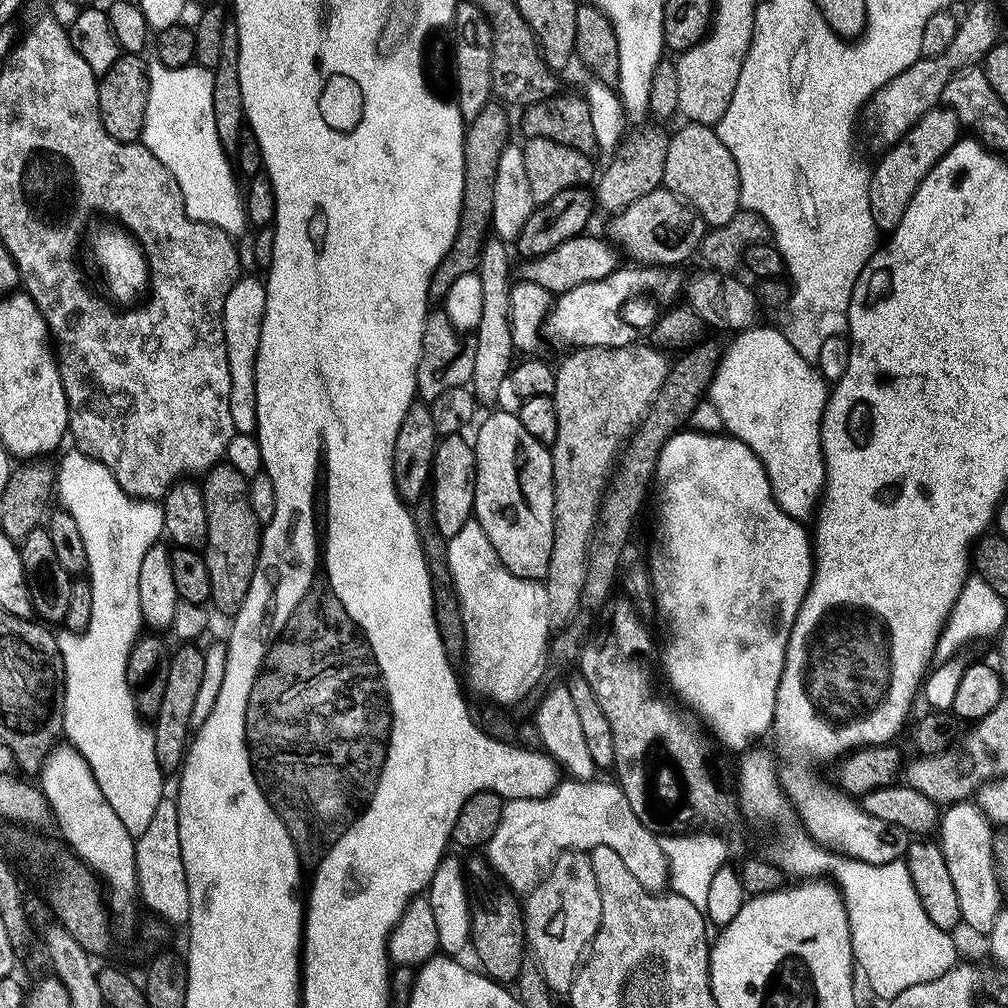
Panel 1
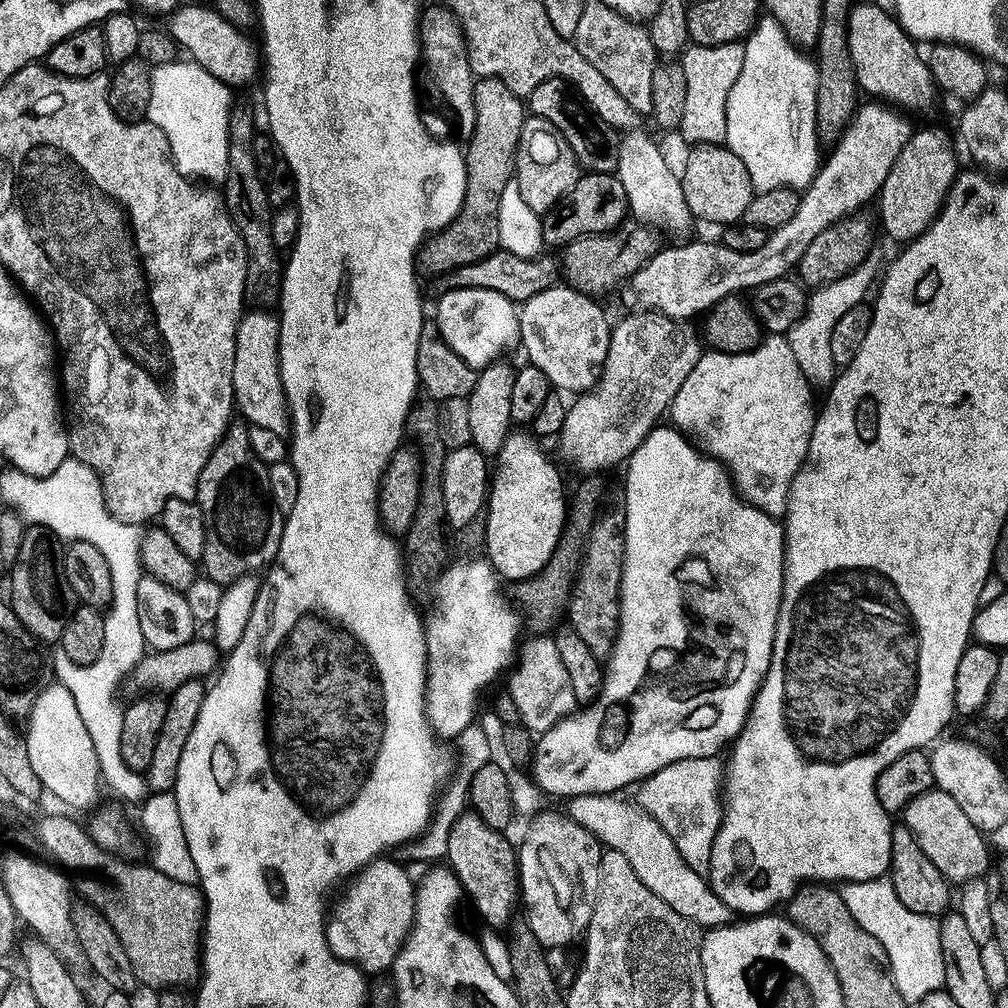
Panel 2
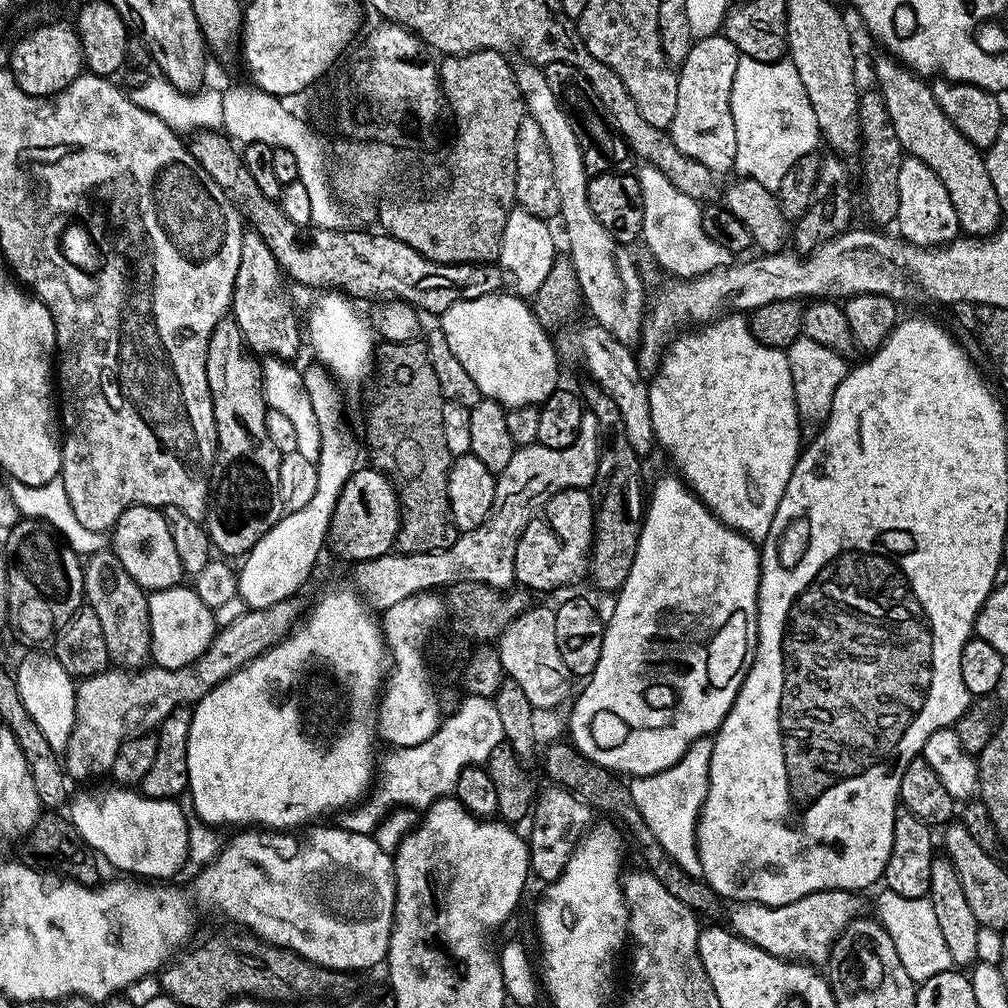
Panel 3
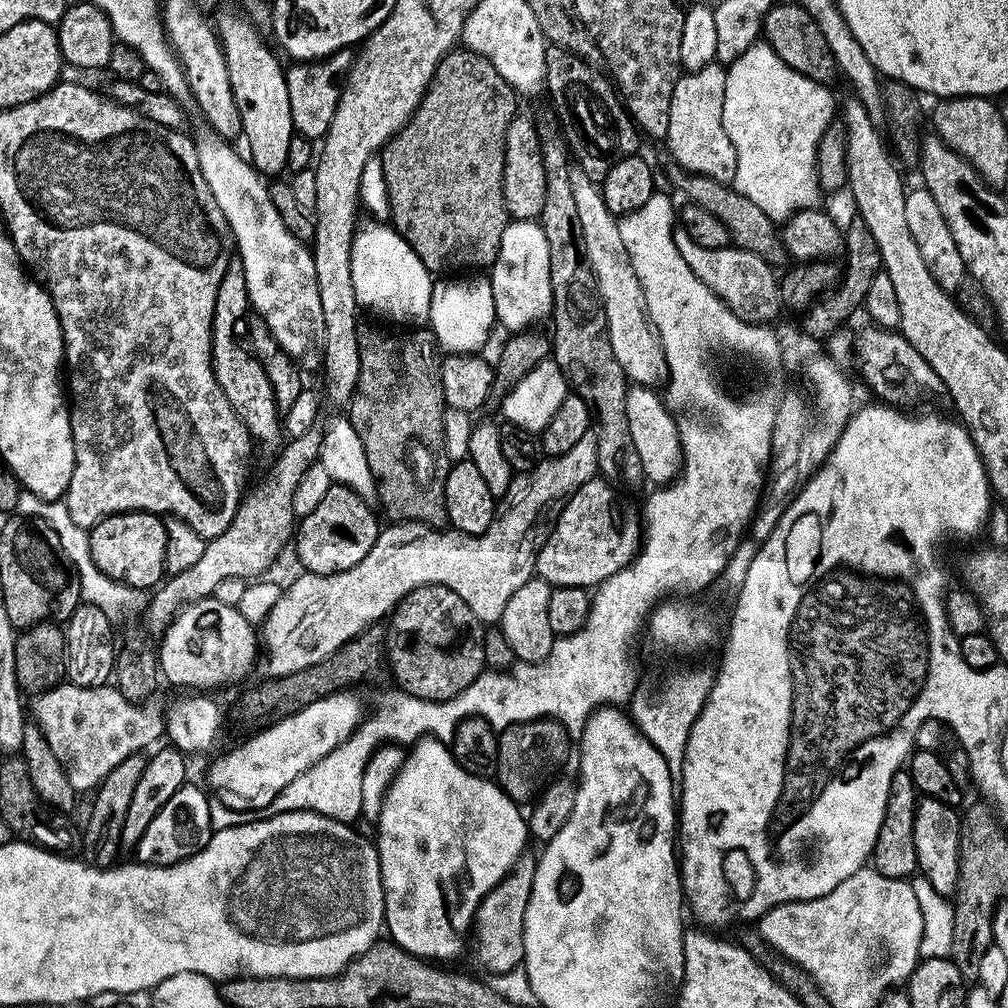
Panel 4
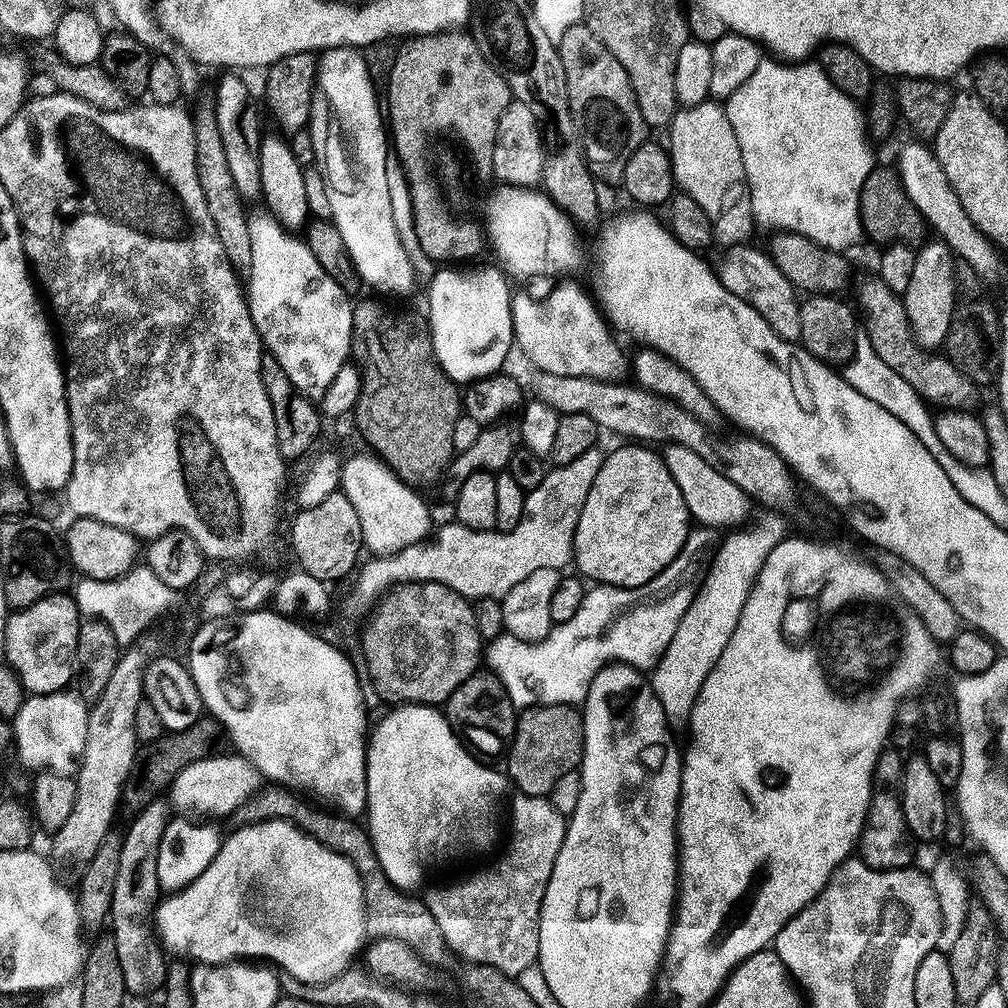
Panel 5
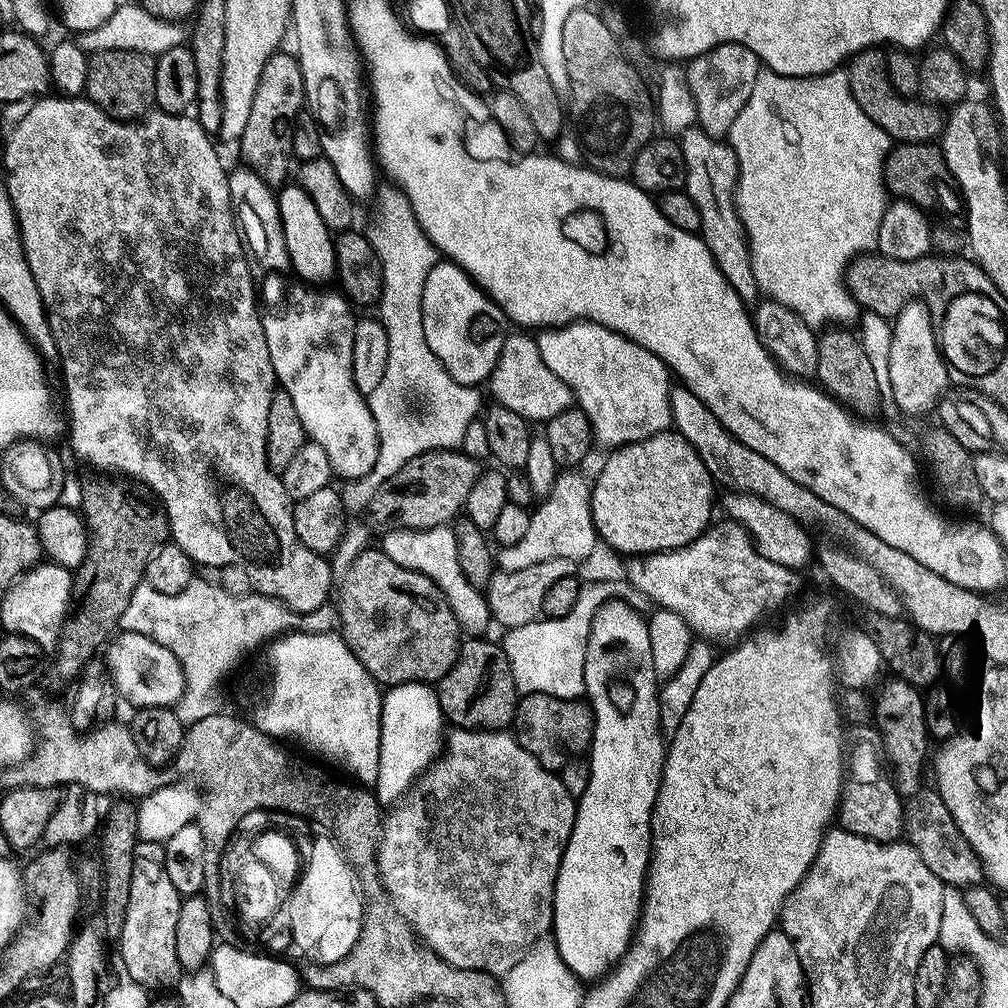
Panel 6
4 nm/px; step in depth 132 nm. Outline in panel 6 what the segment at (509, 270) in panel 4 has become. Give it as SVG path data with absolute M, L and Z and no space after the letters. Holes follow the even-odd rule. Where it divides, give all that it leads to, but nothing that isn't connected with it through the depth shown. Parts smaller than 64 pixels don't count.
M577 322L565 324L557 329L543 329L535 337L538 354L542 354L542 362L570 386L575 403L590 418L592 434L597 445L605 444L605 449L621 448L623 444L633 444L639 440L650 438L659 432L669 431L672 424L670 410L670 394L674 387L673 377L668 368L650 350L638 346L630 338L618 334L601 324Z

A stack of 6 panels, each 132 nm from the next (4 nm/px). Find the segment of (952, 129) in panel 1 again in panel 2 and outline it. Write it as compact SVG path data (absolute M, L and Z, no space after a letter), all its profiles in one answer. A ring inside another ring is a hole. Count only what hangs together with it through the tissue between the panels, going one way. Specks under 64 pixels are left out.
M940 128L913 131L906 146L902 146L902 154L898 154L894 166L890 166L890 174L886 174L886 182L880 188L879 227L884 227L885 234L892 240L915 240L940 213L957 175L956 148L952 145L951 138Z

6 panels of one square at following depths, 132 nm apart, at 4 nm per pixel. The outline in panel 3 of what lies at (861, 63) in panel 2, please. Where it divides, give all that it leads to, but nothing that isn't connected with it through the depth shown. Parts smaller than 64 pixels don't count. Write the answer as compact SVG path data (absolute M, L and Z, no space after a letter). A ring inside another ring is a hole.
M888 54L878 56L874 60L874 76L876 88L880 91L885 107L892 122L894 132L901 148L907 155L914 156L930 166L930 170L941 178L946 194L950 194L950 202L954 202L954 214L958 214L961 229L972 238L988 238L1001 227L1002 213L998 194L994 194L994 185L984 165L985 155L973 146L968 138L943 113L938 100L934 98L931 85L920 75L901 64L895 57Z

